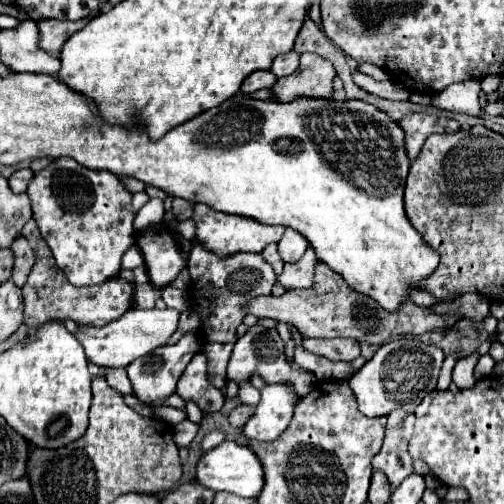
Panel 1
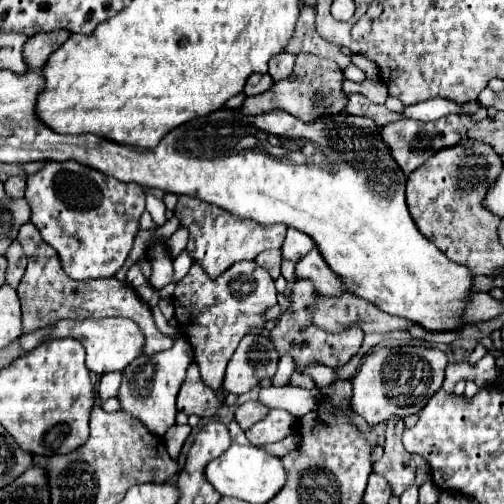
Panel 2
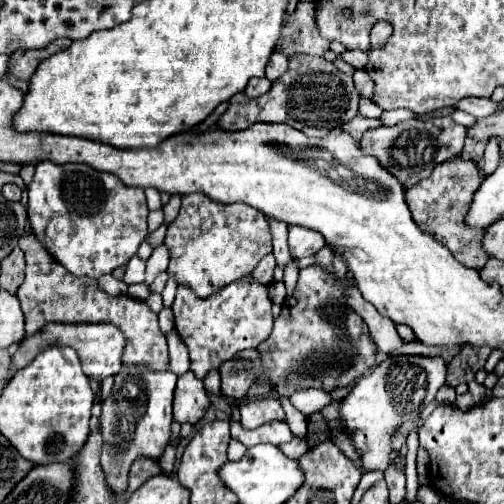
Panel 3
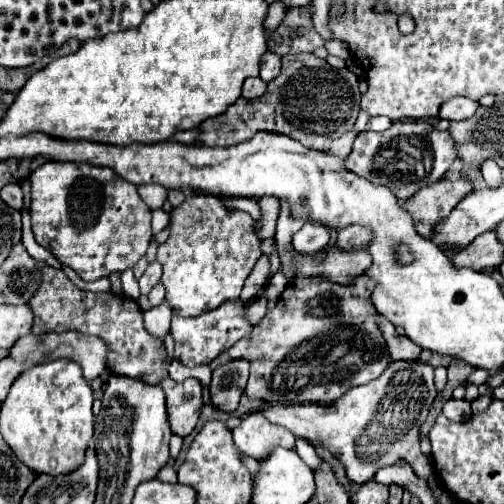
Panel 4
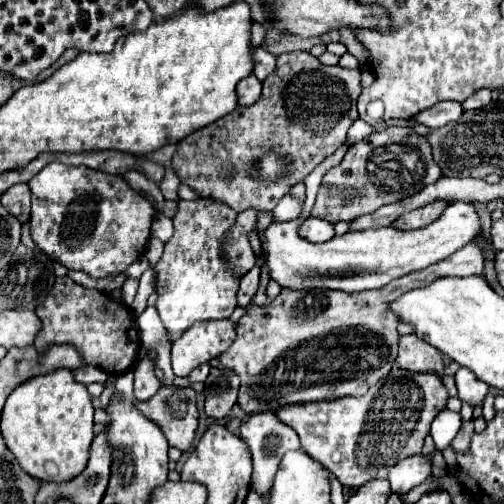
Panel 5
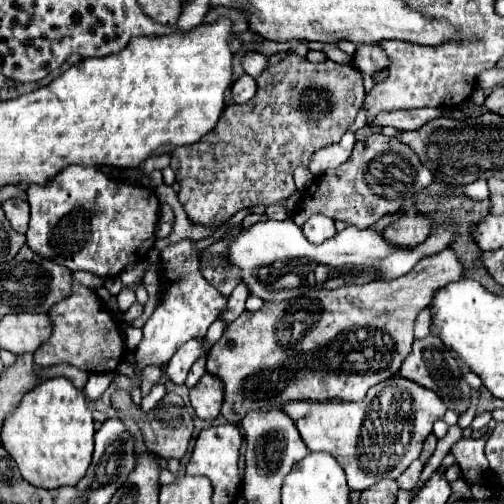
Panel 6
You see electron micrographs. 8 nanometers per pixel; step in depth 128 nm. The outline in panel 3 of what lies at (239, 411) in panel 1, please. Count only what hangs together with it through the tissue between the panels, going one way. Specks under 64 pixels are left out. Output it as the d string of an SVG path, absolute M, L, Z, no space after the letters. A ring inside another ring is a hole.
M264 398L264 400L252 400L248 404L240 406L242 420L240 424L244 428L258 428L262 424L268 424L272 420L286 420L284 408L278 398ZM231 439L228 447L228 460L230 461L238 461L245 454L247 448L237 440Z

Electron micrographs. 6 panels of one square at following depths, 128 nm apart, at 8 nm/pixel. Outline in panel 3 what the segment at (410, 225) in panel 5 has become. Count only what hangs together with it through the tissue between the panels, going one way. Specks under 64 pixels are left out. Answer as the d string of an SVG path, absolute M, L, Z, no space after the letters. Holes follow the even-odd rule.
M458 156L456 160L450 160L448 164L436 166L432 176L428 176L426 180L420 180L420 184L416 184L416 188L406 190L406 204L412 212L414 222L420 226L420 230L434 236L442 246L446 246L450 250L450 254L460 264L474 268L474 270L480 270L488 262L488 256L482 250L484 230L470 230L464 224L464 216L466 216L468 204L472 202L472 196L474 196L476 188L482 184L482 180L484 178L480 176L476 164L472 160L464 160Z

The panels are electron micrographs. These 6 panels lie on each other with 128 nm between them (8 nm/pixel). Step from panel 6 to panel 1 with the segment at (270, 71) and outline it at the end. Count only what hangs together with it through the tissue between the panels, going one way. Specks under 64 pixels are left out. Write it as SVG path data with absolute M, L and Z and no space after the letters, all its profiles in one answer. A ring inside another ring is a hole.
M300 54L300 66L292 76L278 78L272 86L272 98L292 102L296 98L332 98L334 66L316 54Z

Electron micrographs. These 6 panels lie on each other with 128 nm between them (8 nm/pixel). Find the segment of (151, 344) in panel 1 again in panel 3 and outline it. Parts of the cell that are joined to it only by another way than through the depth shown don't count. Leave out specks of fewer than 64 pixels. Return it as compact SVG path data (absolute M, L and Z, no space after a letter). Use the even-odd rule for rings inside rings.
M48 324L38 334L26 336L22 340L18 352L12 356L8 378L12 378L16 370L30 364L30 360L34 360L34 356L38 356L42 350L46 350L50 346L70 346L70 348L74 348L78 358L82 360L84 374L88 378L96 380L96 382L102 382L104 378L114 376L122 368L120 356L122 356L122 350L124 350L124 334L118 328L112 328L112 324Z

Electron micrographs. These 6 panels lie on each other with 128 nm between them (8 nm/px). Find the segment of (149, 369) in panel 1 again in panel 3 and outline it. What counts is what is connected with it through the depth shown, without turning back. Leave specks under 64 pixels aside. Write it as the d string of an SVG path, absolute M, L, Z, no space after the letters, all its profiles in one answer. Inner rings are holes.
M122 366L114 376L112 394L102 404L100 432L102 432L102 454L100 466L106 476L108 488L122 496L128 488L128 472L134 460L152 458L158 460L170 442L172 426L172 396L178 376L170 370L152 372L148 368Z

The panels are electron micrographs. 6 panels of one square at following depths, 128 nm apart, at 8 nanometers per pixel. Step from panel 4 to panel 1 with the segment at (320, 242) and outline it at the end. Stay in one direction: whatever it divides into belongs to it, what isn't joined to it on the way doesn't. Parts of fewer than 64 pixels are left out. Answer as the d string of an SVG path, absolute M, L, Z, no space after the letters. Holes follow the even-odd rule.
M286 230L284 238L278 242L278 252L284 262L296 262L306 252L310 242L296 230Z

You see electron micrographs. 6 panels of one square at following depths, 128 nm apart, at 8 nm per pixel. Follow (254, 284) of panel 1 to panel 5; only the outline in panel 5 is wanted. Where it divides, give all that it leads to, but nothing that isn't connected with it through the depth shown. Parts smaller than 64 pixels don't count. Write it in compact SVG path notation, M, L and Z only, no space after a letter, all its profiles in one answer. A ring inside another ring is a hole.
M206 320L204 324L194 324L194 328L184 332L180 336L180 340L176 340L172 344L172 370L174 370L174 374L188 376L200 364L210 362L212 358L216 358L224 350L228 350L234 338L236 338L236 330L230 320Z

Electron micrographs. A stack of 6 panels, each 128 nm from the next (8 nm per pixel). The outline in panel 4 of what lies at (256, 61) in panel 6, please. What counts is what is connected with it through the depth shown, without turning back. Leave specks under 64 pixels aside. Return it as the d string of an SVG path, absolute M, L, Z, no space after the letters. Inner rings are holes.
M264 52L262 60L260 60L260 78L264 82L270 82L278 74L280 74L280 56L272 54L272 52Z

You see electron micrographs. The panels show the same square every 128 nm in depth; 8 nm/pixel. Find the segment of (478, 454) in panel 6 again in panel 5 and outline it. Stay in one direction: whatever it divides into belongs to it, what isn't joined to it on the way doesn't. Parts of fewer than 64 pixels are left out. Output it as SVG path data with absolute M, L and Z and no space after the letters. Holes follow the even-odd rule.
M464 422L460 432L456 434L456 438L452 440L452 450L458 452L458 454L466 454L470 450L470 440L474 436L474 424L472 422ZM416 454L406 460L400 460L396 466L388 470L388 480L392 484L392 492L406 494L414 486L422 484L430 476L430 466L432 466L432 456L434 454Z

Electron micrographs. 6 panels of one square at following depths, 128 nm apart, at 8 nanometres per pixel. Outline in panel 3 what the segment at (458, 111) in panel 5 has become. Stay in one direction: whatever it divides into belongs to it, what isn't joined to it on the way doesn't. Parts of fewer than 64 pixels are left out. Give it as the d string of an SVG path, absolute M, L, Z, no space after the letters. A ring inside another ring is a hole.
M466 98L456 104L456 110L462 110L474 118L486 118L492 112L498 112L498 104L490 98Z

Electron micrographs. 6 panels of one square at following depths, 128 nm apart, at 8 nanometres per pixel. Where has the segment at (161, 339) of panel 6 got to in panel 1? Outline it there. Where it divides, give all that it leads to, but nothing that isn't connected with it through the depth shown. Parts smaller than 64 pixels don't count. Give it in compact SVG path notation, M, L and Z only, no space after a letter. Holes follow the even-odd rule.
M194 204L192 220L196 222L196 242L204 244L206 250L218 254L220 258L232 256L236 252L262 252L266 244L278 242L284 234L284 226L264 226L256 220L248 220L244 216L228 216L224 212L216 212L206 204Z

